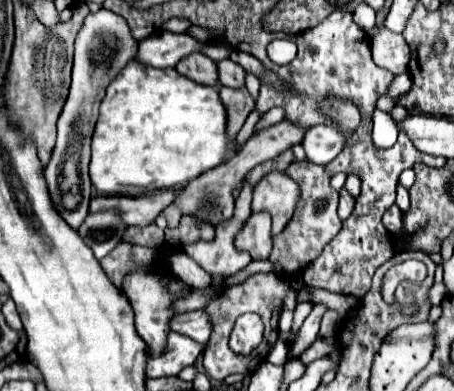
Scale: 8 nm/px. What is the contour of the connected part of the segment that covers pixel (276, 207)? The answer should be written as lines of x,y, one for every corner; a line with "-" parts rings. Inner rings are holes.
270,172
254,188
252,212
268,212
272,216
272,236
280,234
294,214
294,206
300,198
298,184
284,172

